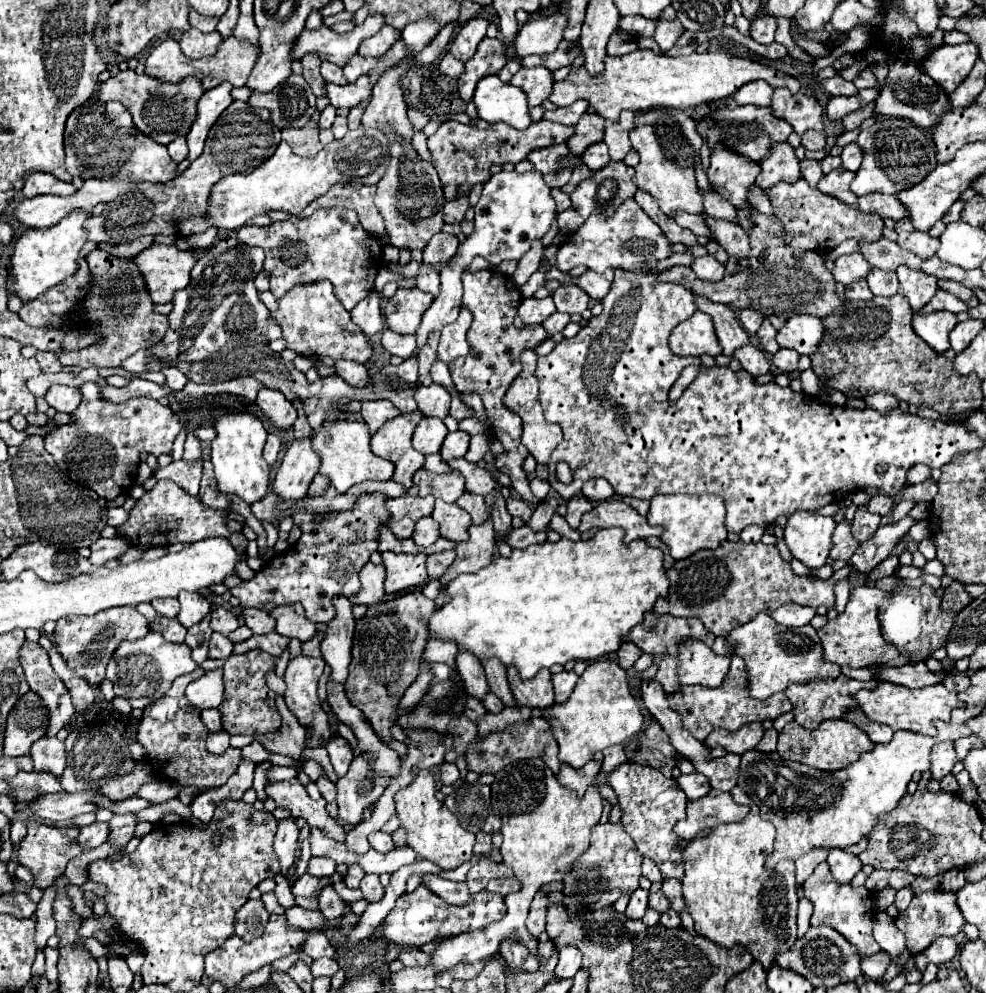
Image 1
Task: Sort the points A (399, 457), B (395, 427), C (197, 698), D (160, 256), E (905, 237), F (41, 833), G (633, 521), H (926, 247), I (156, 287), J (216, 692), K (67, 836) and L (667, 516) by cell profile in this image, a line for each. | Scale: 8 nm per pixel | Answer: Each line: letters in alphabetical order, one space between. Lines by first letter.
A B
C J
D I
E H
F K
G
L

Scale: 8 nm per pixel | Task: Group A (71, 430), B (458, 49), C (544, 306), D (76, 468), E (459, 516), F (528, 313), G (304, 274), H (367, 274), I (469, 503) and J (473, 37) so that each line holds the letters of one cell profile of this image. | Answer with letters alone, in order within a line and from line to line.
A D
B J
C F
E
G H
I

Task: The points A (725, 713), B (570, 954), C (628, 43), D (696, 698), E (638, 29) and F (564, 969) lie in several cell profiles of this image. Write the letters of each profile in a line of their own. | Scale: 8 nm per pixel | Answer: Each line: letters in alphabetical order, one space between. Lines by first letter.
A D
B F
C
E

